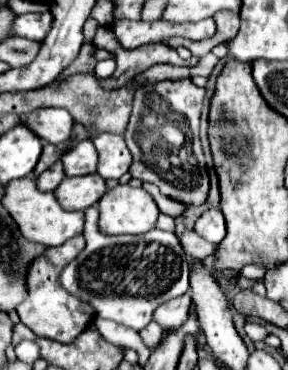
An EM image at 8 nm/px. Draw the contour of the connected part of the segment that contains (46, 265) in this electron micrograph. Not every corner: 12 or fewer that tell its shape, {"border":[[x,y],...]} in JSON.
{"border":[[79,235],[49,247],[27,275],[17,307],[37,337],[73,343],[93,307],[59,285],[83,251]]}

